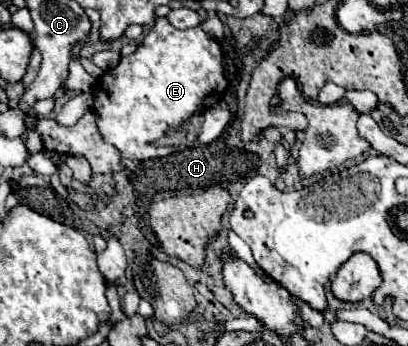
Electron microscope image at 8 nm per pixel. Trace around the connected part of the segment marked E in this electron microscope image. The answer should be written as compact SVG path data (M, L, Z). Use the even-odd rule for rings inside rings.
M157 18L155 26L151 32L143 38L143 42L137 46L137 50L125 58L121 58L119 66L107 70L99 82L93 86L93 96L95 96L95 112L99 114L97 126L99 132L107 142L111 142L123 158L131 160L149 160L149 158L161 158L177 148L173 146L151 146L157 138L165 136L171 126L177 126L179 122L187 120L195 112L205 112L213 102L221 100L229 82L223 72L223 52L221 44L205 34L199 26L187 28L187 30L177 30L173 28L167 18Z

